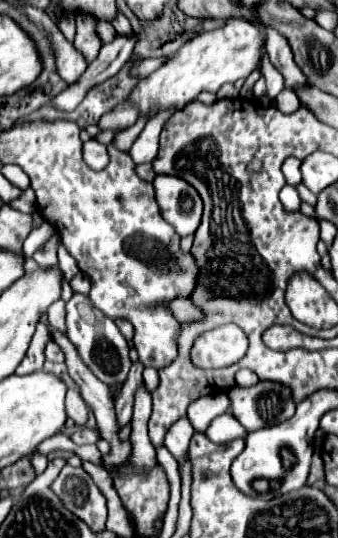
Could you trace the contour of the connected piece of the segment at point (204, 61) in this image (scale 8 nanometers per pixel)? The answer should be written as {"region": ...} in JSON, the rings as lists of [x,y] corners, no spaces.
{"region":[[[229,19],[223,27],[203,31],[197,37],[193,37],[193,41],[185,43],[185,47],[181,47],[163,67],[159,67],[155,73],[143,79],[141,85],[133,89],[129,99],[139,105],[141,115],[145,115],[151,107],[165,109],[169,105],[177,105],[179,109],[183,109],[201,91],[217,93],[225,83],[247,79],[253,71],[261,69],[265,41],[265,31],[259,31],[255,25],[241,19]]]}

